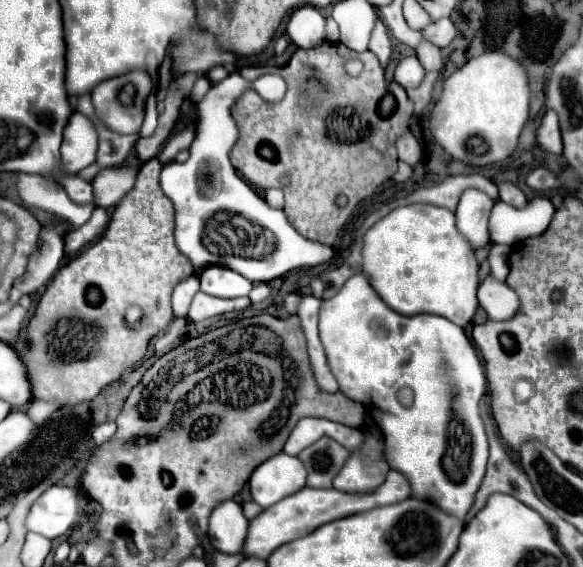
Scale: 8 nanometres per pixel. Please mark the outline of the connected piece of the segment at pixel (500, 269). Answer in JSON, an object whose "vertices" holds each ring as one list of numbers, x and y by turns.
{"vertices":[[491,245,487,261,491,267,491,277,495,277,497,281,505,281,505,277,509,273,509,265,507,265,509,251,511,251,509,245]]}

